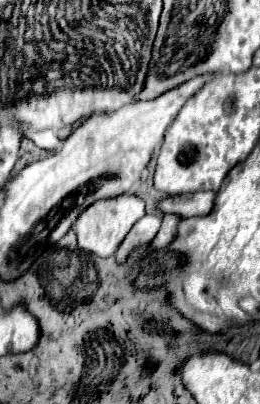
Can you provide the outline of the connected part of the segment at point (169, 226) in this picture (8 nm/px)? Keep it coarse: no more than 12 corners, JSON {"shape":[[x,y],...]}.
{"shape":[[177,213],[163,217],[161,229],[153,239],[151,251],[167,247],[183,221]]}

